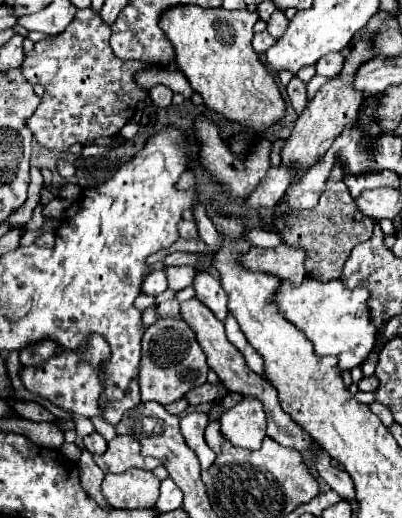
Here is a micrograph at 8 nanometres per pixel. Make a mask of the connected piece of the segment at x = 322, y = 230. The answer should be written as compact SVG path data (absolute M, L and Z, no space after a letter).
M335 161L333 169L331 169L331 175L325 183L325 189L321 193L317 207L303 211L303 209L291 209L285 203L287 201L283 199L275 207L275 221L273 221L271 231L281 235L283 245L301 247L307 253L307 259L305 259L307 277L313 277L317 281L339 279L341 269L343 269L351 249L357 243L367 241L373 233L373 219L363 215L361 211L357 211L357 205L351 199L347 185L343 183L343 169L341 169L339 161Z

